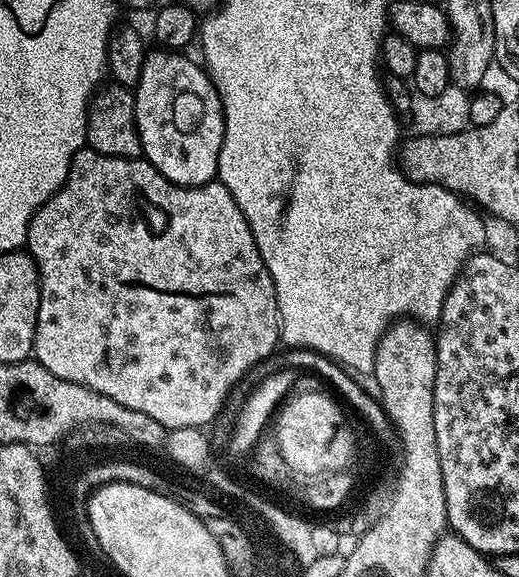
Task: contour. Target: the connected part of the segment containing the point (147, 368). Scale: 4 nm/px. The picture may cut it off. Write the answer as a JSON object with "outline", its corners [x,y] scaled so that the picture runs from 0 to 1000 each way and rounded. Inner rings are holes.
{"outline":[[[160,255],[139,276],[135,295],[127,305],[127,315],[110,328],[100,340],[69,366],[69,373],[58,381],[58,399],[50,409],[54,437],[73,458],[73,485],[81,489],[77,497],[77,532],[73,534],[73,565],[66,582],[66,603],[62,607],[64,624],[75,626],[100,650],[116,650],[116,657],[131,657],[131,664],[154,664],[177,678],[193,678],[193,685],[208,685],[208,692],[224,692],[224,698],[239,698],[239,705],[254,705],[254,712],[277,712],[277,719],[293,719],[301,733],[308,733],[324,747],[343,742],[383,742],[397,740],[405,728],[428,709],[428,700],[443,688],[443,679],[451,674],[451,666],[464,653],[472,655],[493,629],[513,624],[538,603],[539,598],[539,558],[536,555],[536,527],[532,525],[532,504],[524,490],[524,477],[516,477],[516,463],[509,463],[509,449],[493,428],[493,414],[478,393],[478,380],[462,366],[455,345],[432,324],[426,314],[414,310],[403,314],[399,321],[335,321],[291,282],[274,272],[218,272],[187,265],[177,256]]]}

